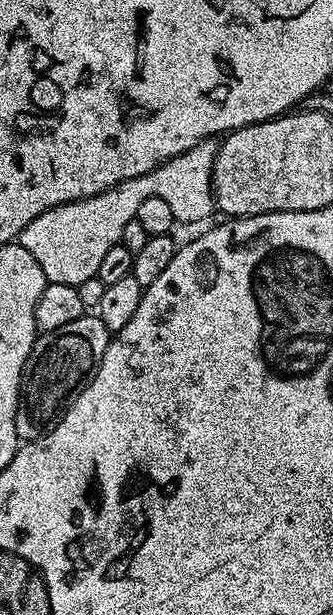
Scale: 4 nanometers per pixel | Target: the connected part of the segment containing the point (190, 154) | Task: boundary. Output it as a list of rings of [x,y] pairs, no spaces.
[[[214,139],[202,140],[180,156],[169,158],[149,174],[141,174],[141,178],[129,178],[96,196],[45,210],[21,230],[17,242],[33,254],[48,284],[78,286],[81,282],[89,282],[89,278],[98,276],[106,252],[122,241],[125,226],[134,220],[145,198],[165,198],[169,210],[173,210],[173,218],[180,225],[199,224],[210,218],[211,212],[216,211],[211,175],[218,152],[219,144]]]

